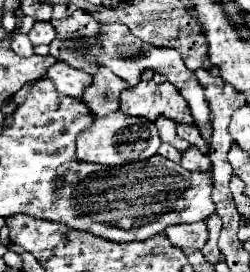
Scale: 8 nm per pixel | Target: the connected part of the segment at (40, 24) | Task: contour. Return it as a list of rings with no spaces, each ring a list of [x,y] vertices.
[[[36,21],[34,27],[32,27],[32,31],[28,33],[28,37],[30,37],[30,41],[32,41],[34,47],[36,45],[44,45],[44,43],[48,45],[48,43],[54,41],[56,31],[54,31],[52,23],[48,23],[48,21]]]

